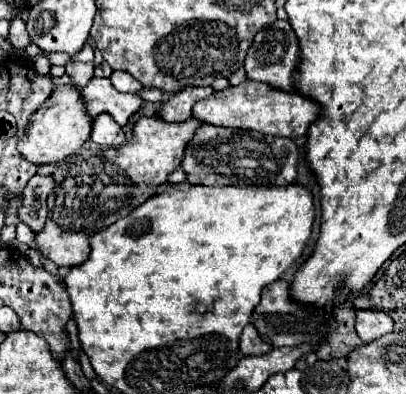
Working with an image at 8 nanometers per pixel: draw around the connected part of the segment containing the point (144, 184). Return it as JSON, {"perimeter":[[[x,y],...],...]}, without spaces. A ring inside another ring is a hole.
{"perimeter":[[[142,116],[134,124],[134,136],[128,144],[118,148],[104,148],[86,144],[76,154],[60,160],[54,178],[56,186],[48,196],[48,220],[40,234],[36,234],[38,250],[56,266],[80,266],[90,256],[92,234],[104,230],[116,220],[128,216],[140,202],[156,194],[156,188],[182,164],[184,150],[202,120],[166,122],[160,116]],[[110,180],[132,180],[116,184]]]}

